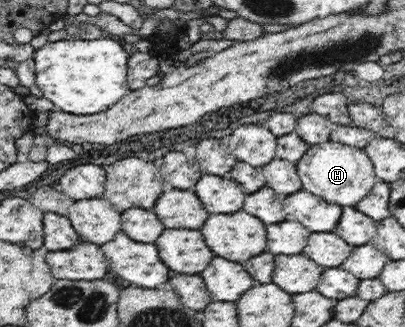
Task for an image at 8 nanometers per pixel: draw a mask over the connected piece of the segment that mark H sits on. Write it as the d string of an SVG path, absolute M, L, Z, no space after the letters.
M332 141L310 145L296 165L305 191L342 207L354 207L378 181L374 165L364 150Z

